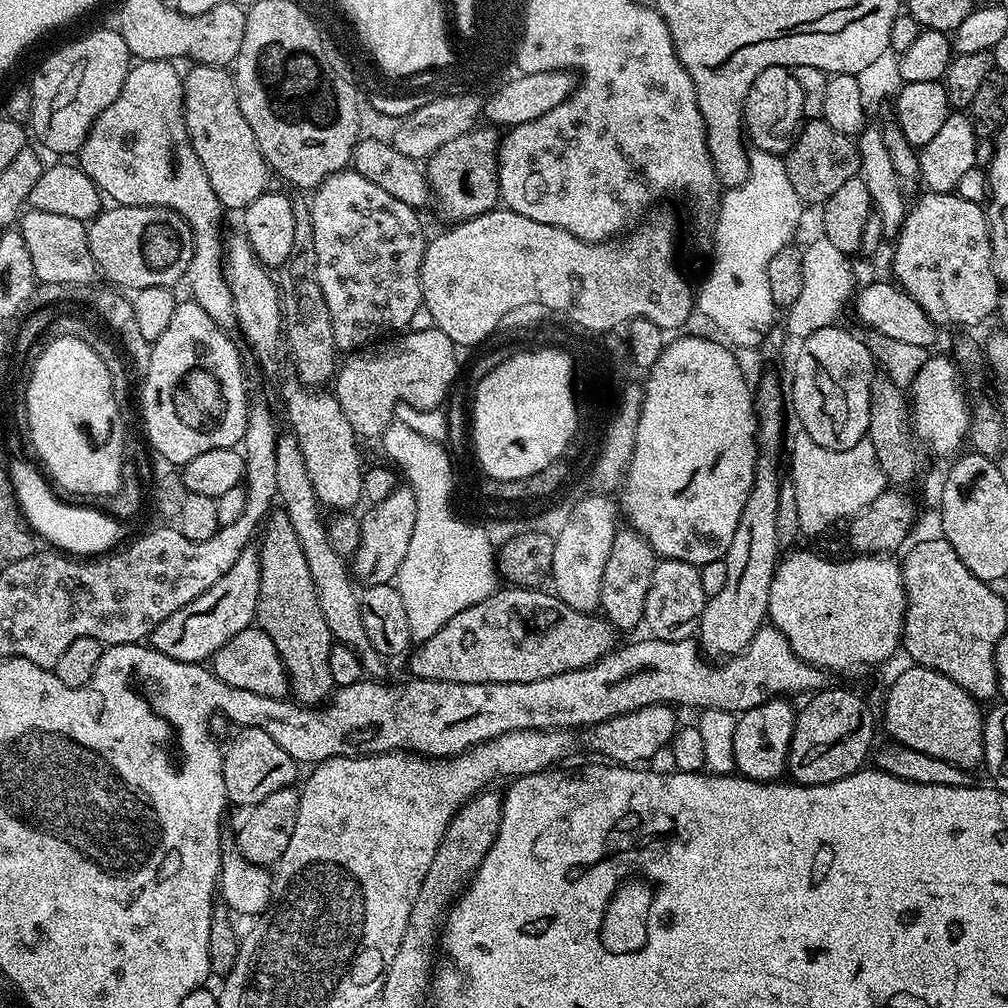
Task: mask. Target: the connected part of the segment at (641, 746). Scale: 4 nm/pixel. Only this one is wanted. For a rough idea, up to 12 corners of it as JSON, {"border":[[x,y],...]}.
{"border":[[671,704],[585,727],[589,750],[636,766],[673,743]]}

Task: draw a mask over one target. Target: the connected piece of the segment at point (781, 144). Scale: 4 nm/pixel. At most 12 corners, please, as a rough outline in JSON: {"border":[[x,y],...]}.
{"border":[[767,67],[744,103],[754,148],[787,155],[804,117],[791,69]]}

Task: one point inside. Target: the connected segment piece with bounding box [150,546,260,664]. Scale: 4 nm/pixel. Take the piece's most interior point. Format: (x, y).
(192, 635)

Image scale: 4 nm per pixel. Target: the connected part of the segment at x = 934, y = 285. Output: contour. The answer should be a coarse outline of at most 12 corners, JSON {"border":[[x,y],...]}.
{"border":[[925,191],[895,283],[937,326],[980,324],[1002,285],[983,203]]}

